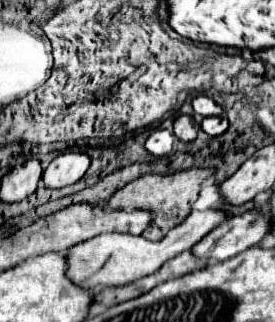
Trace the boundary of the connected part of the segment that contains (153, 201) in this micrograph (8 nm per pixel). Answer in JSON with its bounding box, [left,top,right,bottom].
[107,168,213,232]

